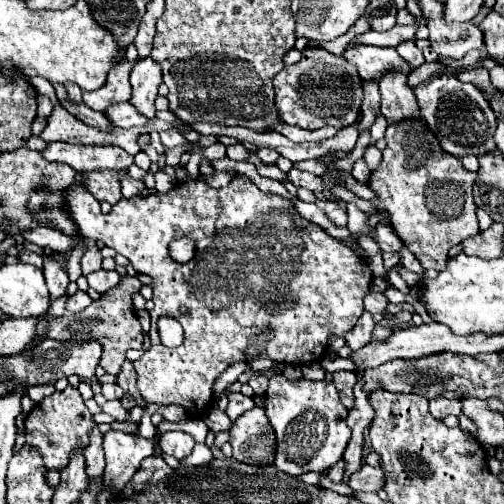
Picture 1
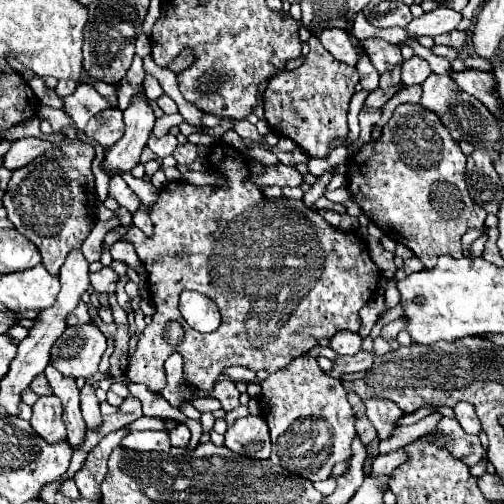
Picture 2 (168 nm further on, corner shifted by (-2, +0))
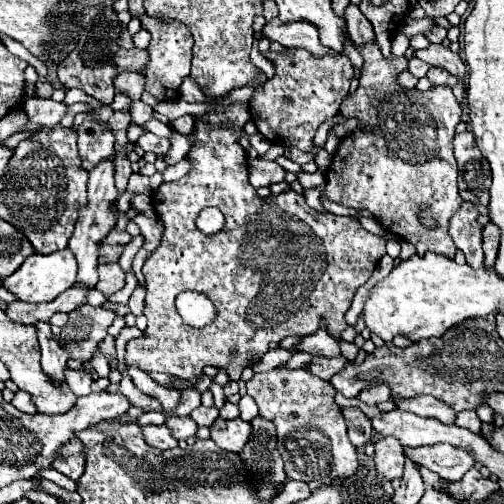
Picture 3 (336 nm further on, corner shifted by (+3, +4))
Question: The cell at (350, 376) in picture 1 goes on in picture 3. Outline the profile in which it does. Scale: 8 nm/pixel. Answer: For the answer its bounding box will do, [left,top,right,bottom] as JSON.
[342,407,372,447]

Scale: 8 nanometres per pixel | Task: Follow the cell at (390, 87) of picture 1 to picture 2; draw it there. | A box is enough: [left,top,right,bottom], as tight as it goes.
[363,37,403,73]

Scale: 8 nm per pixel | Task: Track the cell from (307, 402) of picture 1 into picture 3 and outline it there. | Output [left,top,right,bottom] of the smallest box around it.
[246,367,358,489]

